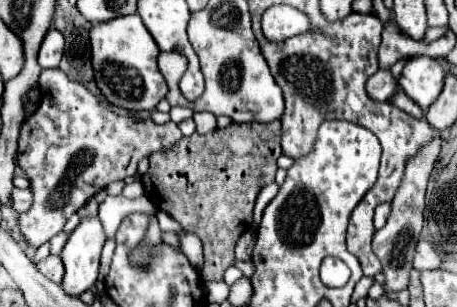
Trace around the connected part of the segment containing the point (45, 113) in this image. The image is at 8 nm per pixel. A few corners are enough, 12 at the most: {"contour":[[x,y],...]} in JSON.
{"contour":[[58,68],[22,122],[16,164],[34,248],[100,188],[182,138],[118,116]]}

